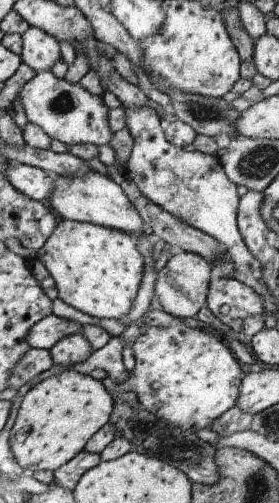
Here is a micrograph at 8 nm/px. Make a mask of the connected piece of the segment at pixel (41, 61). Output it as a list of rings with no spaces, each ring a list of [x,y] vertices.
[[[30,27],[22,36],[22,63],[33,71],[50,71],[51,66],[61,59],[59,42],[36,27]]]

